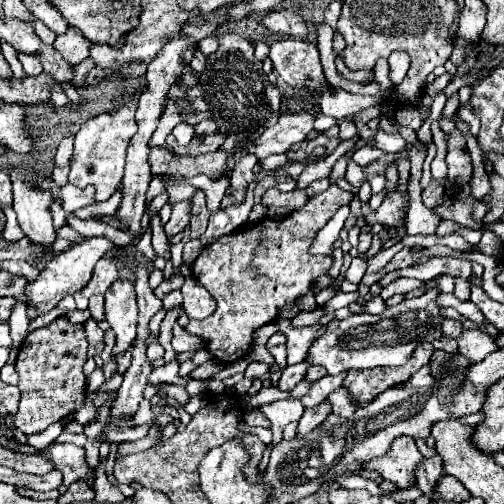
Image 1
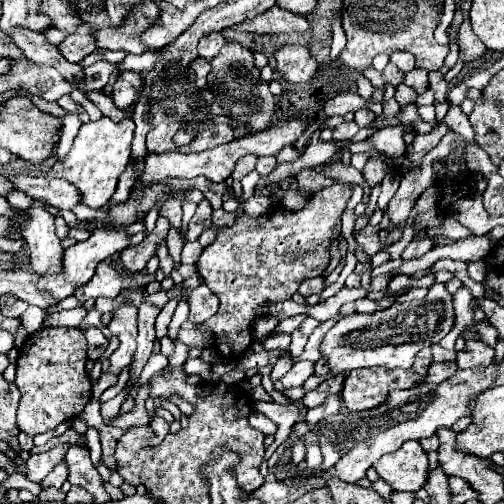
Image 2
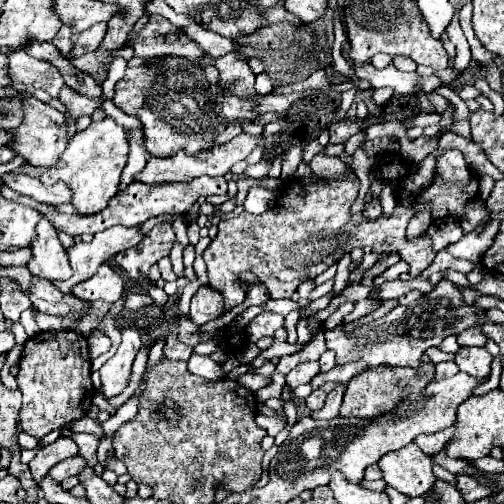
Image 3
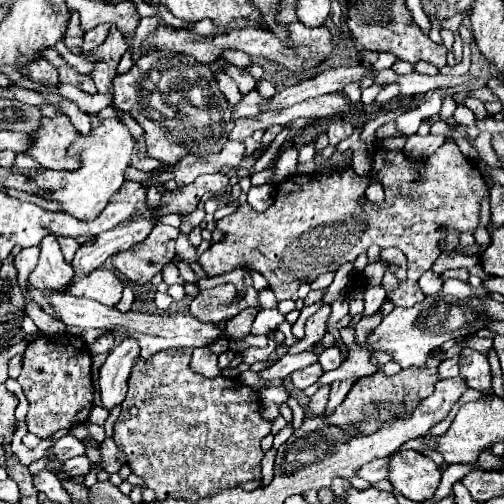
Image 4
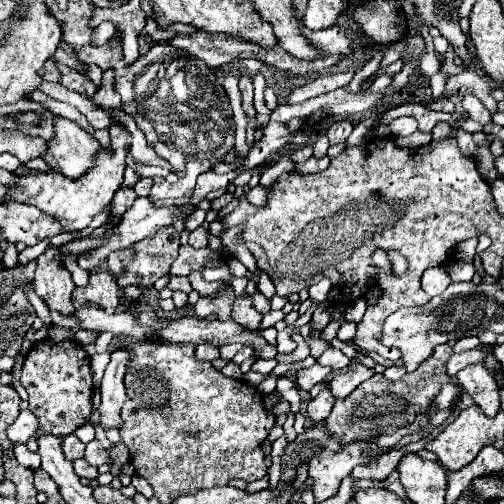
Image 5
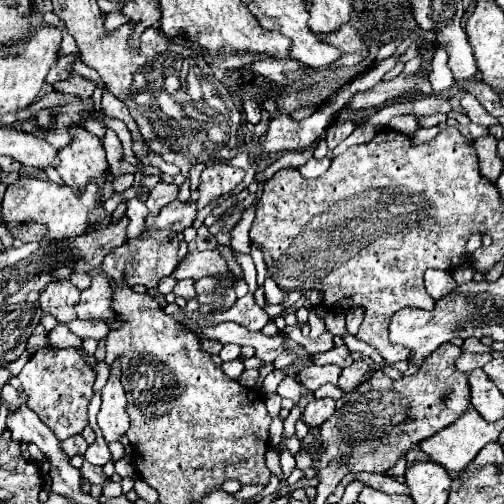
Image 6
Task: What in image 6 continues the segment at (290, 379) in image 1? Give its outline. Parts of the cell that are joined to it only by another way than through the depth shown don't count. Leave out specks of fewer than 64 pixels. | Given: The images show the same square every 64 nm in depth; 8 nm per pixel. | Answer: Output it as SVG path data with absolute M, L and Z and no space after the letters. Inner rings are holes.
M310 364L310 366L306 366L306 368L298 374L298 378L300 378L300 382L302 382L310 392L314 392L318 386L322 386L322 384L326 384L326 382L336 384L340 372L342 372L342 370L340 370L338 366L334 366L334 364L328 364L328 366Z

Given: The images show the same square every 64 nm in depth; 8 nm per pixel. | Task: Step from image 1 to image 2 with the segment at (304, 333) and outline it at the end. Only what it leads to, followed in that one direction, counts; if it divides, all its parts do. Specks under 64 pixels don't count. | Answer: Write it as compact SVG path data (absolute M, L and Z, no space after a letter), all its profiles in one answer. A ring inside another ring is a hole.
M296 328L290 336L292 336L292 342L290 342L290 346L288 346L288 352L290 352L290 356L296 358L296 356L304 350L304 346L306 346L306 342L308 342L308 336L304 336L300 328Z

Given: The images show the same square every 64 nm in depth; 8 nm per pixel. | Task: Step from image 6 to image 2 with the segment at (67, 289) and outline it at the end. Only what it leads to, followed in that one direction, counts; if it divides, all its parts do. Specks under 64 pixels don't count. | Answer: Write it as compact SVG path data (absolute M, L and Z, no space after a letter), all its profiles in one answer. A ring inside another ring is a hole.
M32 198L28 210L28 224L24 224L24 242L28 248L28 262L36 274L60 272L62 246L54 232L54 216L48 212L44 200Z

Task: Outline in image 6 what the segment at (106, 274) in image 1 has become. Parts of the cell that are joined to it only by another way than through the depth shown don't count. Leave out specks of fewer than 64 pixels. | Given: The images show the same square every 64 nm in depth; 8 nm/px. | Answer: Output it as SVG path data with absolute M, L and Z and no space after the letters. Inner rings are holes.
M102 272L92 278L90 288L82 290L76 312L82 320L110 320L116 316L112 314L112 284Z

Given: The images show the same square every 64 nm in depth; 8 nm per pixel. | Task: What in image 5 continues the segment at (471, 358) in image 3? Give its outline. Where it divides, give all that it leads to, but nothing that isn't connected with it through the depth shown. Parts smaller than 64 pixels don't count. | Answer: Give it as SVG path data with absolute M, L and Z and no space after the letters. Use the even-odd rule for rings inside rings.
M470 364L462 368L456 376L458 384L474 398L474 404L482 408L486 416L494 416L500 408L500 396L498 396L498 386L488 372L486 364Z

